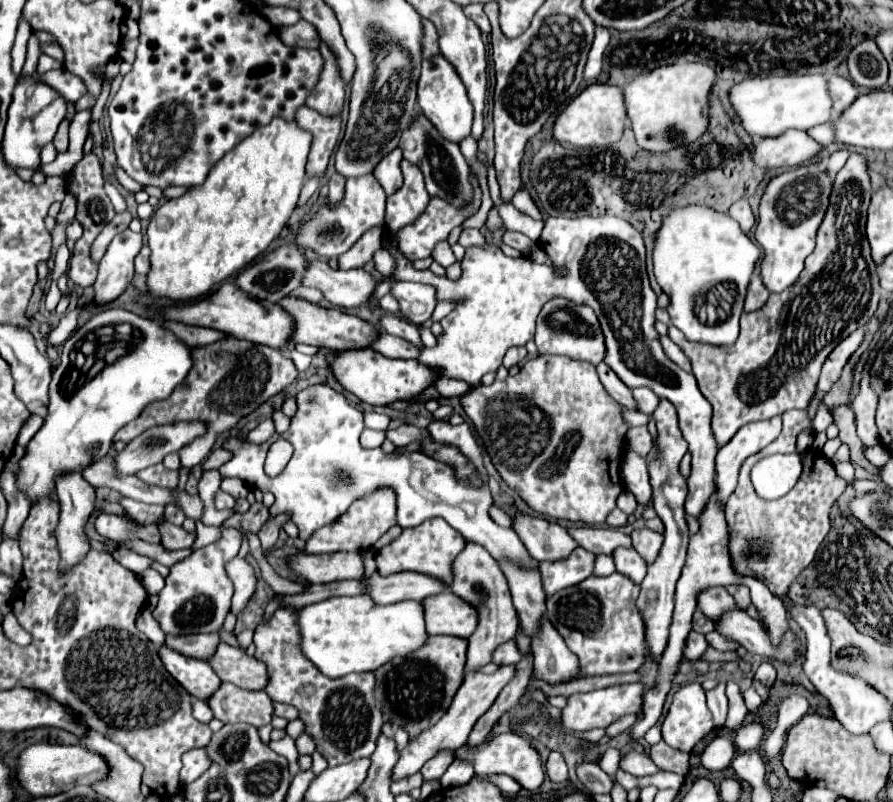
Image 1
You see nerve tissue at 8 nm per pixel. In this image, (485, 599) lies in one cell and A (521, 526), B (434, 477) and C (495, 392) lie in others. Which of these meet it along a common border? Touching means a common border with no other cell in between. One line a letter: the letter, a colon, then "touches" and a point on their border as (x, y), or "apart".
A: apart
B: touches (484, 549)
C: apart

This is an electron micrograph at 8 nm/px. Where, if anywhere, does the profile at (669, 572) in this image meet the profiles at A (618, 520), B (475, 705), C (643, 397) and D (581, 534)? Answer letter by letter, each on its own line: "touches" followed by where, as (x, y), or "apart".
A: apart
B: apart
C: touches (656, 407)
D: apart

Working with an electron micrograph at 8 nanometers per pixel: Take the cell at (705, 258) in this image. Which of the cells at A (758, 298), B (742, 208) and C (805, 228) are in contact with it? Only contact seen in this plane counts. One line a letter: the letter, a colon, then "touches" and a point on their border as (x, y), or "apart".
A: touches (745, 297)
B: touches (737, 223)
C: touches (758, 246)

